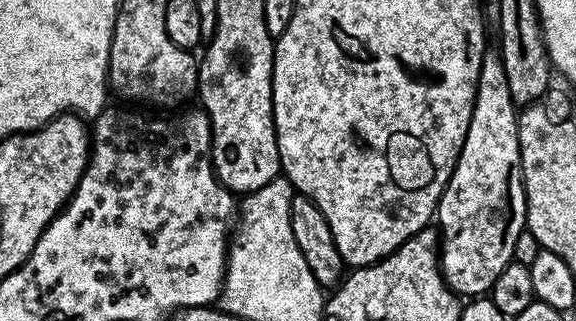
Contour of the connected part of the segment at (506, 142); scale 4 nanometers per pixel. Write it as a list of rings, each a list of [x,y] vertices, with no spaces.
[[[488,47],[481,59],[481,75],[477,75],[469,131],[437,210],[437,232],[441,238],[439,267],[445,283],[463,299],[486,294],[497,275],[511,264],[517,235],[526,228],[527,200],[519,150],[519,113],[513,95],[509,95],[505,63],[498,48]]]

